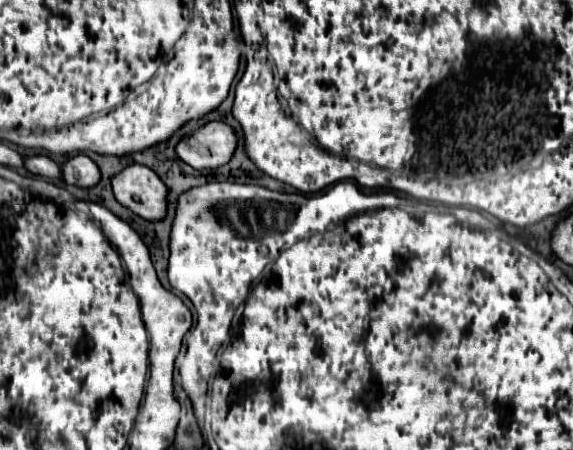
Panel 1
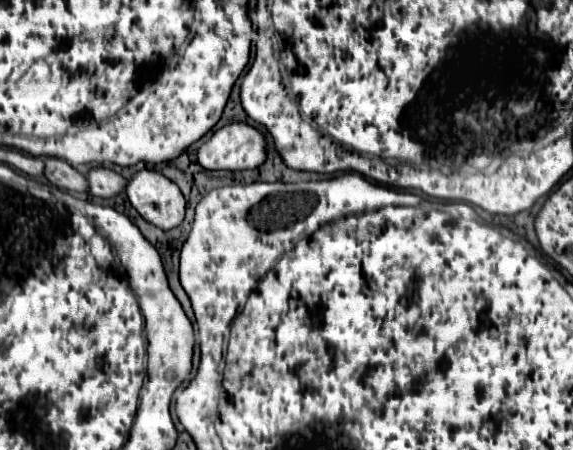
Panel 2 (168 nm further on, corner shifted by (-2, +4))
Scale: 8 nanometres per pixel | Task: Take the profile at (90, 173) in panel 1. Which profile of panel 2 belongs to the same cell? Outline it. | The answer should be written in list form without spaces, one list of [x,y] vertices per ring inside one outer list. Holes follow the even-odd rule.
[[[93,168],[87,176],[89,180],[89,192],[97,198],[113,198],[121,192],[125,192],[127,188],[127,178],[123,178],[121,174],[107,170],[107,168]]]

